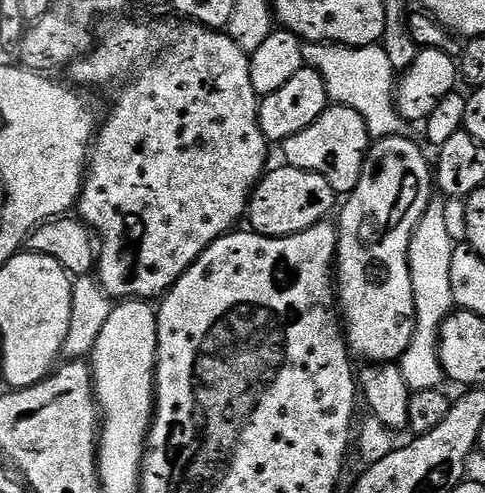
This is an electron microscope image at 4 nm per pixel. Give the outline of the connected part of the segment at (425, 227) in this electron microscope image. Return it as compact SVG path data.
M448 198L446 201L434 199L430 201L427 211L423 211L423 219L415 227L409 244L409 270L411 271L411 291L415 295L415 331L411 335L411 343L399 362L403 371L403 379L407 379L410 390L436 389L446 380L441 369L439 351L439 335L441 325L449 314L454 312L451 295L451 255L455 243L466 242L467 223L466 207L460 198Z

